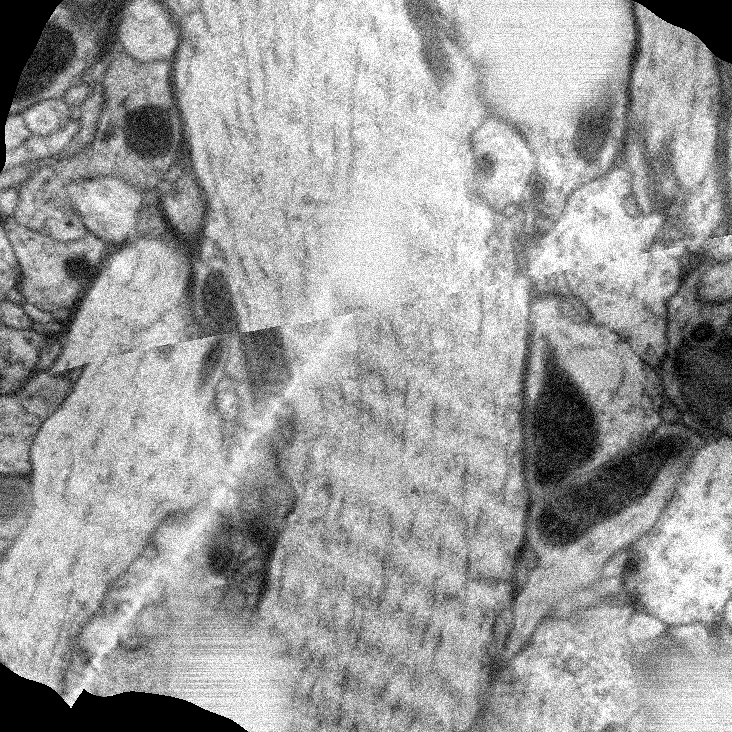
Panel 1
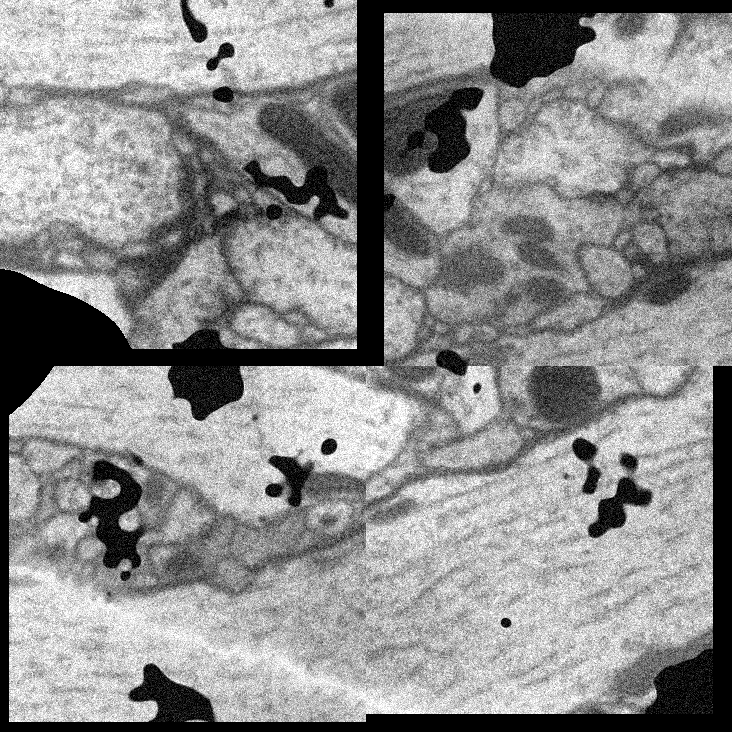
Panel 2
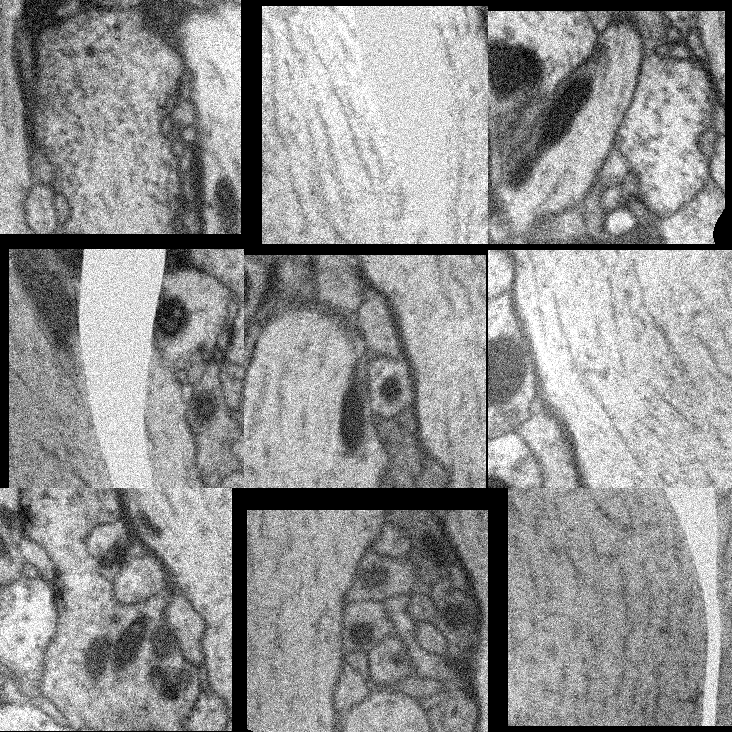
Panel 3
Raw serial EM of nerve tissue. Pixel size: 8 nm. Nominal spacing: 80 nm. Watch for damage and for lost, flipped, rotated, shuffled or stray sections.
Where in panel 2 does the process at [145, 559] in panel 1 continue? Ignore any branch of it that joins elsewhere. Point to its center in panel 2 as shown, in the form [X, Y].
[152, 490]

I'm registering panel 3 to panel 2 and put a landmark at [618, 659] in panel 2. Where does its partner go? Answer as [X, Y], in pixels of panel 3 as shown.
[30, 302]

